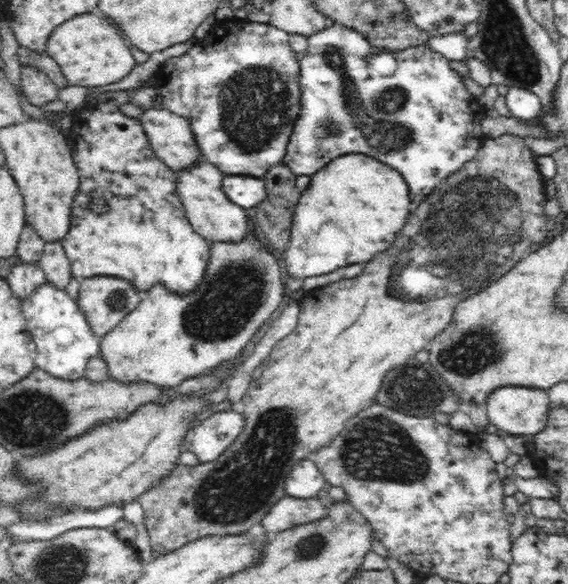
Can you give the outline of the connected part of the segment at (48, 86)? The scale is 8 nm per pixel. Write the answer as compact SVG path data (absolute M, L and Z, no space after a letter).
M24 65L20 66L21 72L21 90L34 106L42 106L52 100L57 99L60 89L54 85L54 82L38 69L38 66Z

